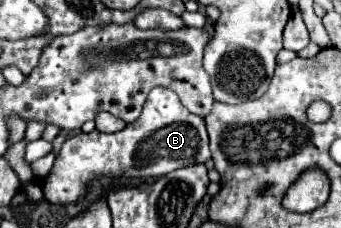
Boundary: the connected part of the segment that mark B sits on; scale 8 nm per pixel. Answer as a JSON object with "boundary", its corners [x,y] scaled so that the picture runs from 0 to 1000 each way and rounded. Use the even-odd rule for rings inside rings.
{"boundary":[[[455,382],[425,461],[419,487],[408,504],[408,522],[396,522],[390,539],[378,539],[361,575],[349,583],[296,583],[296,575],[267,575],[267,583],[232,583],[208,610],[196,610],[179,645],[173,689],[161,697],[161,732],[144,759],[138,785],[120,794],[126,846],[138,855],[138,873],[150,890],[208,890],[220,873],[232,873],[249,846],[249,803],[279,776],[279,768],[367,768],[367,776],[466,776],[466,768],[490,768],[513,741],[531,732],[554,732],[572,715],[601,715],[619,697],[613,671],[613,601],[601,575],[601,531],[584,504],[566,504],[560,487],[548,487],[525,425],[484,382]]]}

